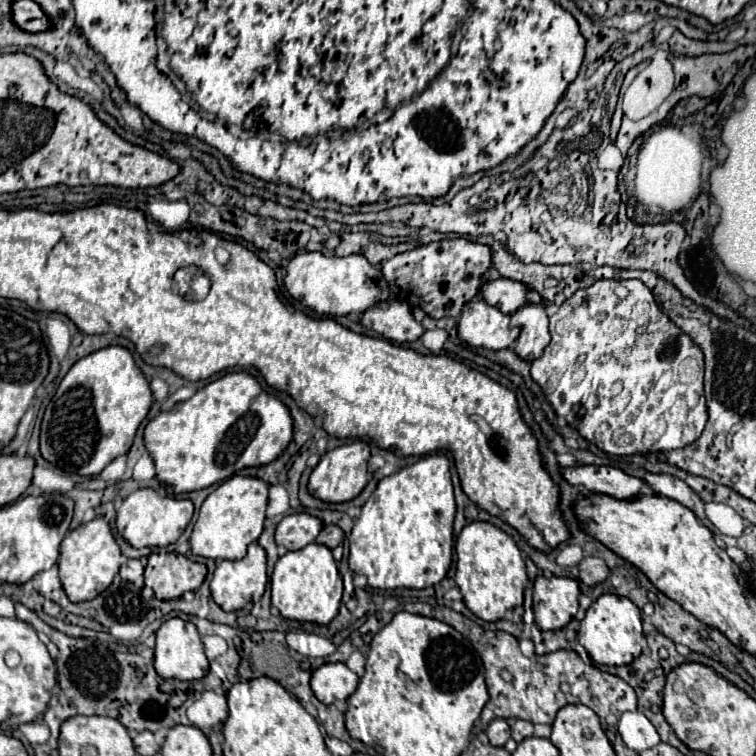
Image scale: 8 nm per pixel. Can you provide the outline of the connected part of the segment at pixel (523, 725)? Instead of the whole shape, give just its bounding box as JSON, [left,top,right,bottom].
[512,720,534,742]

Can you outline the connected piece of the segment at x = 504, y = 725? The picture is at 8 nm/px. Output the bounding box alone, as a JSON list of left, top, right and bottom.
[486,718,510,746]

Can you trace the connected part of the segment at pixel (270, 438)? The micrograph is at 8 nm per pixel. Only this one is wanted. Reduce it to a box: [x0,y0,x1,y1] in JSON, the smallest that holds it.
[144,372,292,494]

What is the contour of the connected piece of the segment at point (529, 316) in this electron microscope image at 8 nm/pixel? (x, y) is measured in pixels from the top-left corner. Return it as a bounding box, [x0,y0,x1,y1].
[510,304,550,360]

